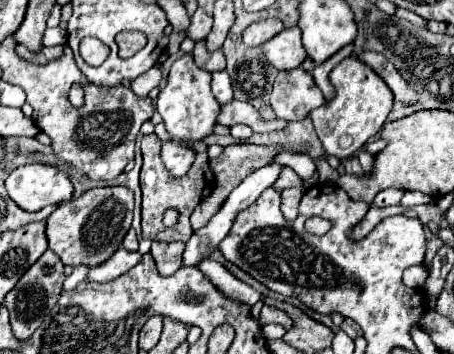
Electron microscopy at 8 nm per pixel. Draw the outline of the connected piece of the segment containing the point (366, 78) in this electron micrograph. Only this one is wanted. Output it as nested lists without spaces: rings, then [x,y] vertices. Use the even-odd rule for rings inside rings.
[[[347,56],[343,62],[335,66],[331,72],[331,82],[337,90],[331,102],[325,102],[323,108],[313,110],[309,116],[315,124],[315,132],[323,144],[325,154],[343,158],[355,154],[369,138],[373,138],[387,120],[391,112],[393,98],[387,84],[361,60],[355,56]]]

